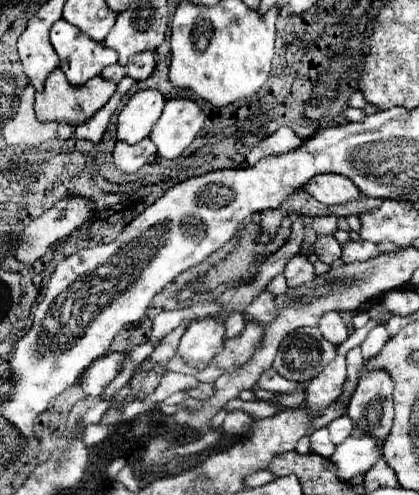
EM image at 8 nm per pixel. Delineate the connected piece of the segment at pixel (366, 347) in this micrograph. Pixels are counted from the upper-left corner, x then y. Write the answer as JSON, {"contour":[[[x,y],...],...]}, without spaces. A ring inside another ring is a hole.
{"contour":[[[368,335],[366,341],[362,343],[362,355],[364,355],[364,359],[374,357],[374,353],[378,353],[382,347],[384,347],[384,339],[382,339],[382,337],[378,337],[378,335]]]}

